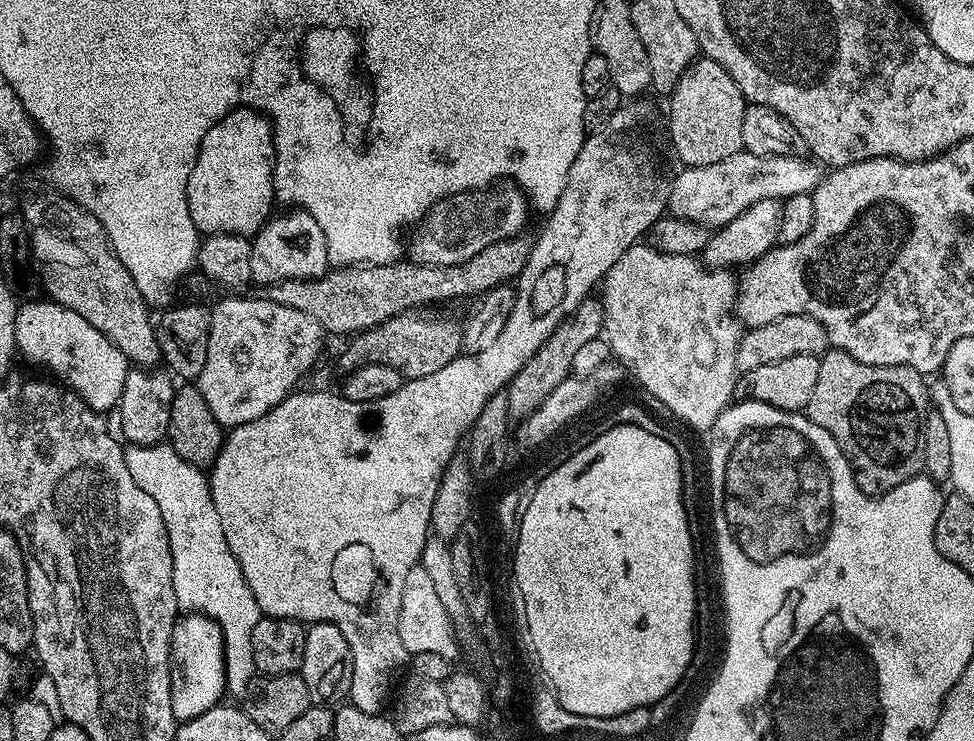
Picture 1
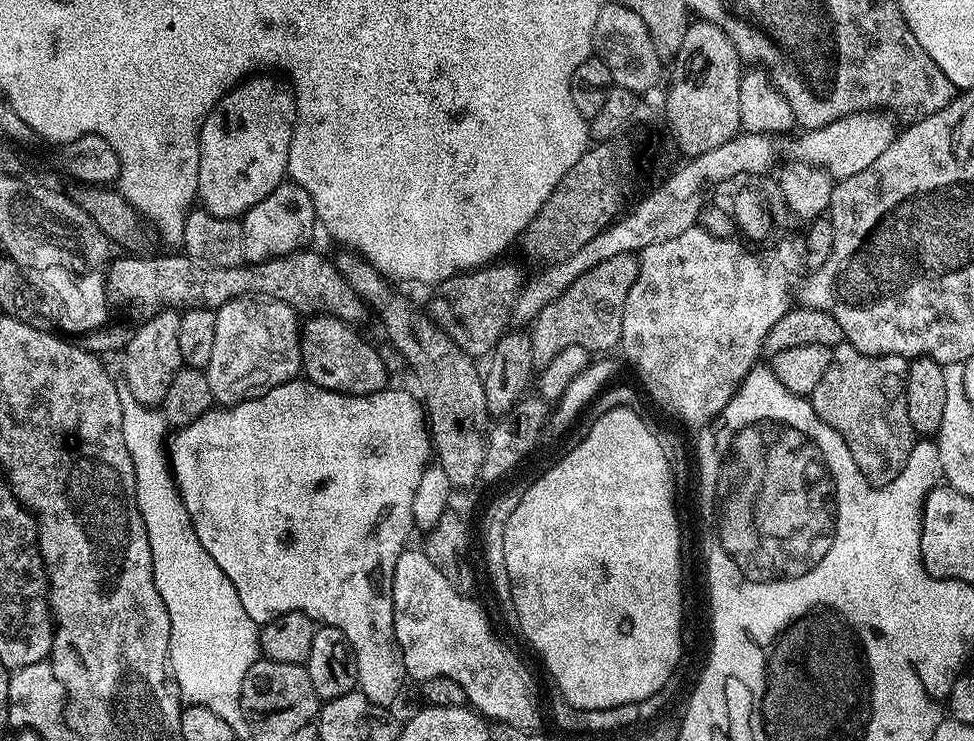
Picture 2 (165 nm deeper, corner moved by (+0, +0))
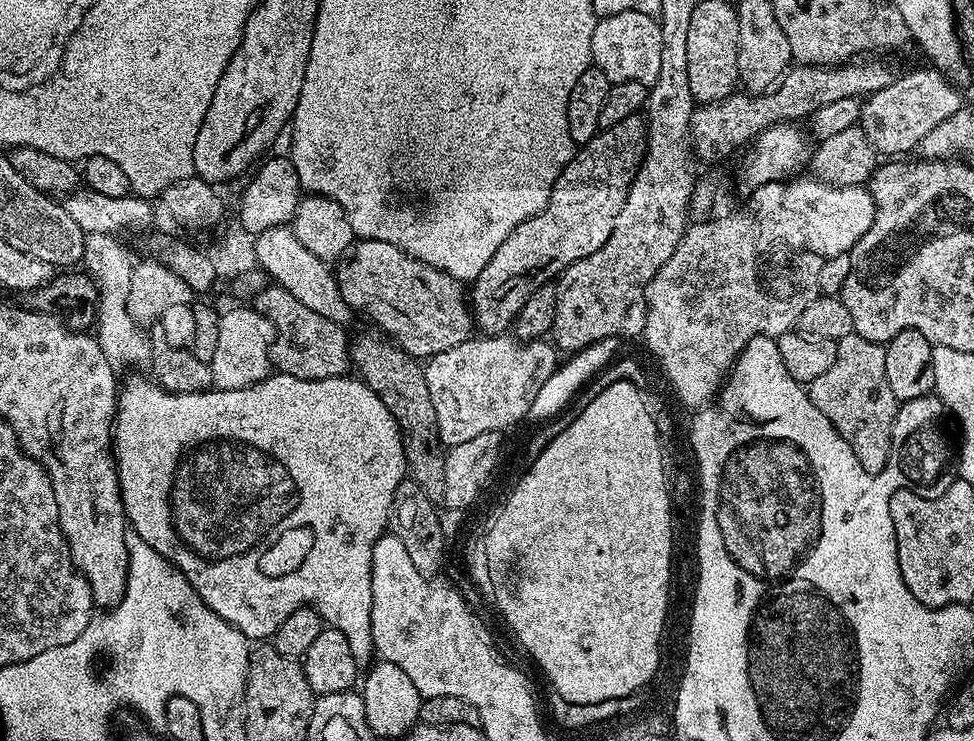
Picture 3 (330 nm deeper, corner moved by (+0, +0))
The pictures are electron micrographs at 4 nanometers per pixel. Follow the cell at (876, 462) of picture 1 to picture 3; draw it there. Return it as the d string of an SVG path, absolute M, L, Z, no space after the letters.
M851 332L846 338L836 341L834 366L825 370L814 382L806 385L809 398L830 418L832 425L846 438L854 458L867 472L881 472L890 458L892 435L898 402L890 382L886 382L886 350L870 338L862 338Z

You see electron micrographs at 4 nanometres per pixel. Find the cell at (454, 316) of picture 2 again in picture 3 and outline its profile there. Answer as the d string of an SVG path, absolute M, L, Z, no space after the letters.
M637 114L630 118L622 118L618 126L601 128L590 142L579 145L575 149L572 160L558 174L552 187L548 204L534 218L526 218L522 226L518 226L498 246L494 258L485 266L476 280L470 284L470 307L475 327L484 334L504 334L515 325L516 316L526 306L526 298L534 294L541 284L553 283L564 275L564 271L574 262L582 258L590 258L594 250L605 244L606 238L614 230L614 222L626 202L628 187L634 182L638 170L644 161L648 149L648 121Z

